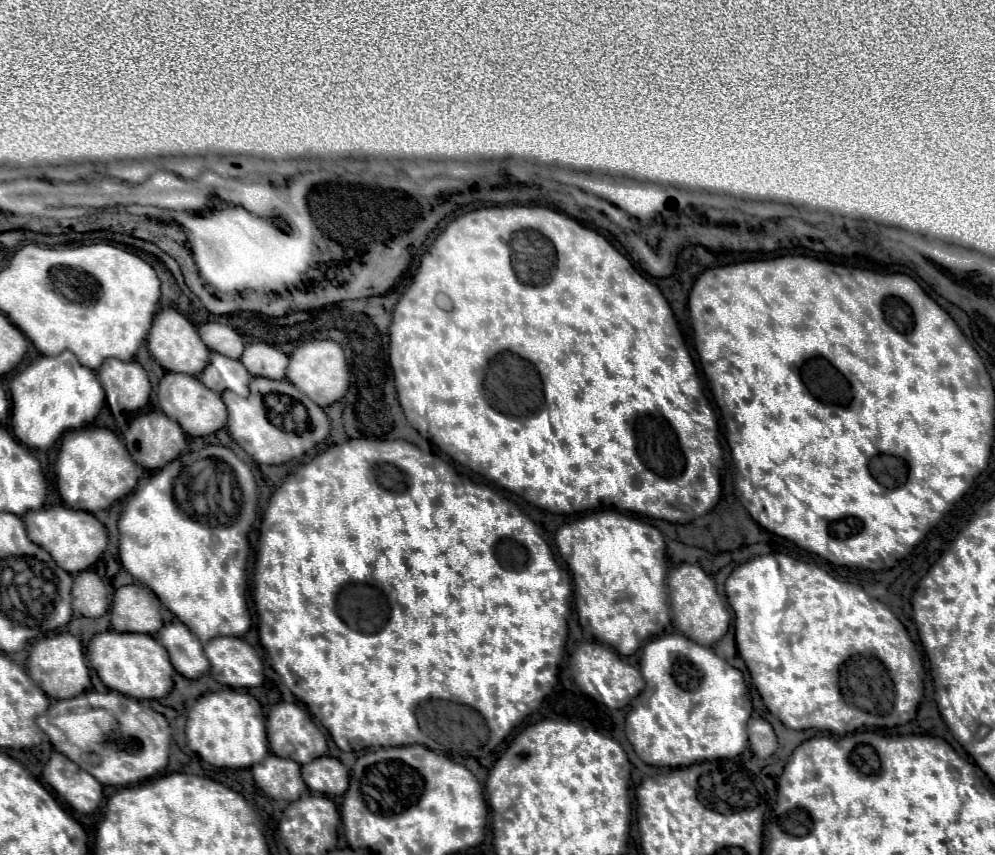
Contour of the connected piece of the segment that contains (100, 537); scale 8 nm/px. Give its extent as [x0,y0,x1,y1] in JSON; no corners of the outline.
[22,504,108,574]

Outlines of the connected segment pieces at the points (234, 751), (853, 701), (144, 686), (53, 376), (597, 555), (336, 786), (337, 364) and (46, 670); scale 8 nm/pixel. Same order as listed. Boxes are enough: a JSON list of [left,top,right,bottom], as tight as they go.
[[186,690,268,768],[726,553,924,734],[88,630,176,700],[10,352,104,448],[556,510,670,656],[302,756,348,796],[286,340,350,406],[26,632,90,698]]

